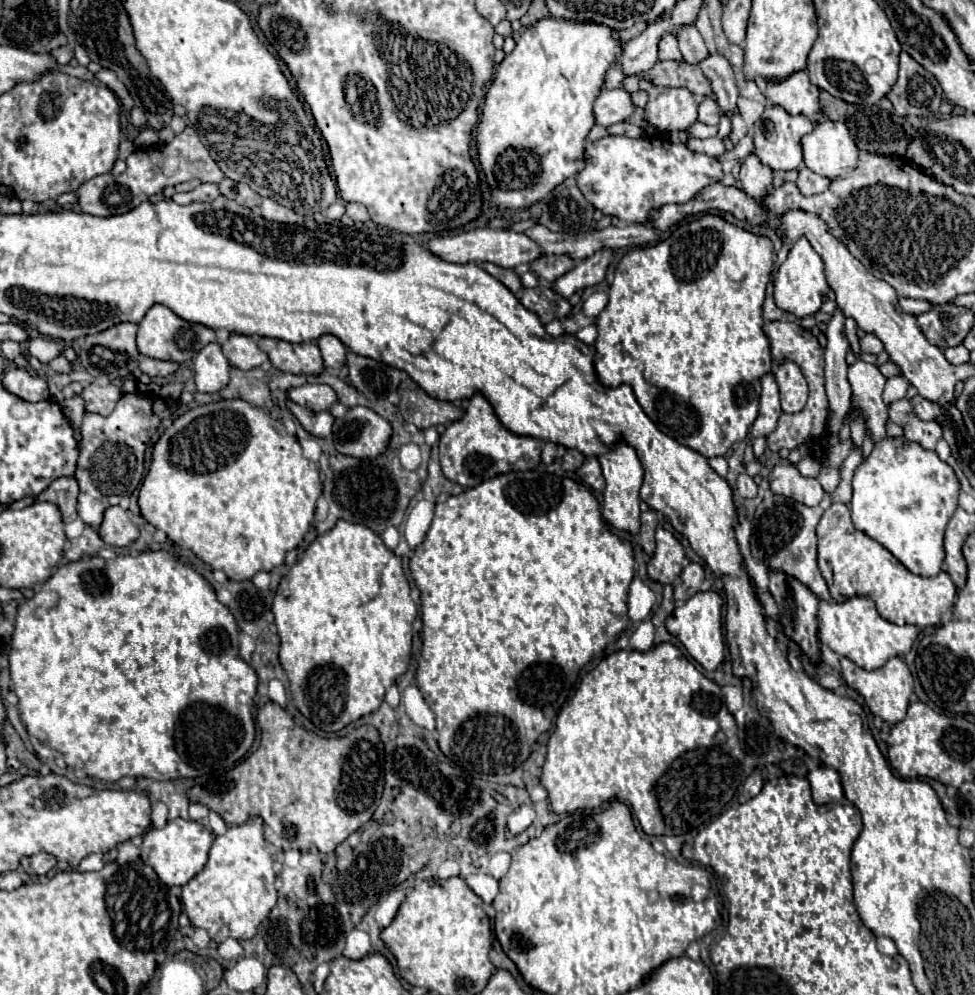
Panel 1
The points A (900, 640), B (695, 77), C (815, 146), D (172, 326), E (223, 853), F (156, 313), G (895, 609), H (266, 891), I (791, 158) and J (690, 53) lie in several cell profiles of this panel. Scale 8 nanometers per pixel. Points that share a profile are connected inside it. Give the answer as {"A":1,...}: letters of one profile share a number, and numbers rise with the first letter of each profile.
{"A":1,"B":2,"C":3,"D":4,"E":5,"F":4,"G":6,"H":5,"I":7,"J":8}

